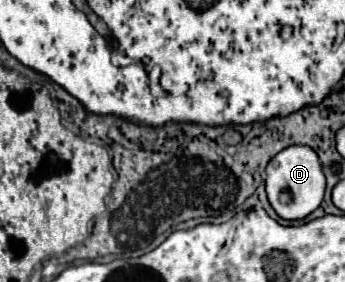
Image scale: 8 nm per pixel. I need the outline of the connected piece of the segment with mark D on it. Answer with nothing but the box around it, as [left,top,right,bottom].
[265,145,325,219]

